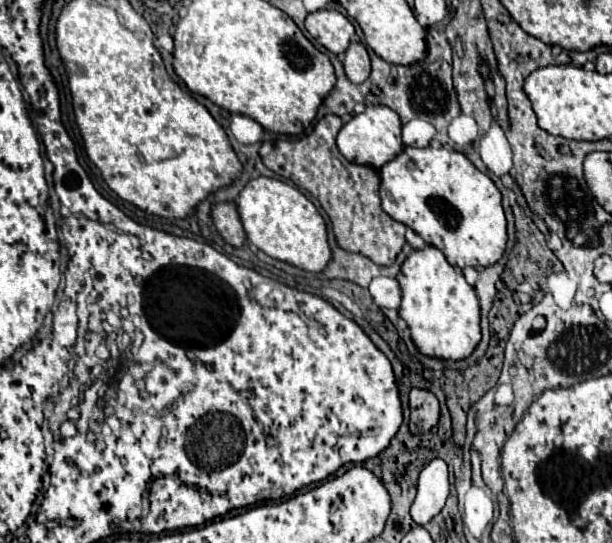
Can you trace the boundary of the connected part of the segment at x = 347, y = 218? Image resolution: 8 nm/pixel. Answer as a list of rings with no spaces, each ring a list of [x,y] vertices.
[[[324,116],[314,130],[300,140],[264,140],[260,156],[266,168],[292,180],[298,188],[308,190],[326,210],[332,220],[338,244],[348,252],[358,252],[370,258],[374,264],[392,266],[404,246],[406,226],[392,220],[380,208],[380,174],[368,166],[356,166],[348,162],[336,146],[336,136],[342,128],[340,116]]]

